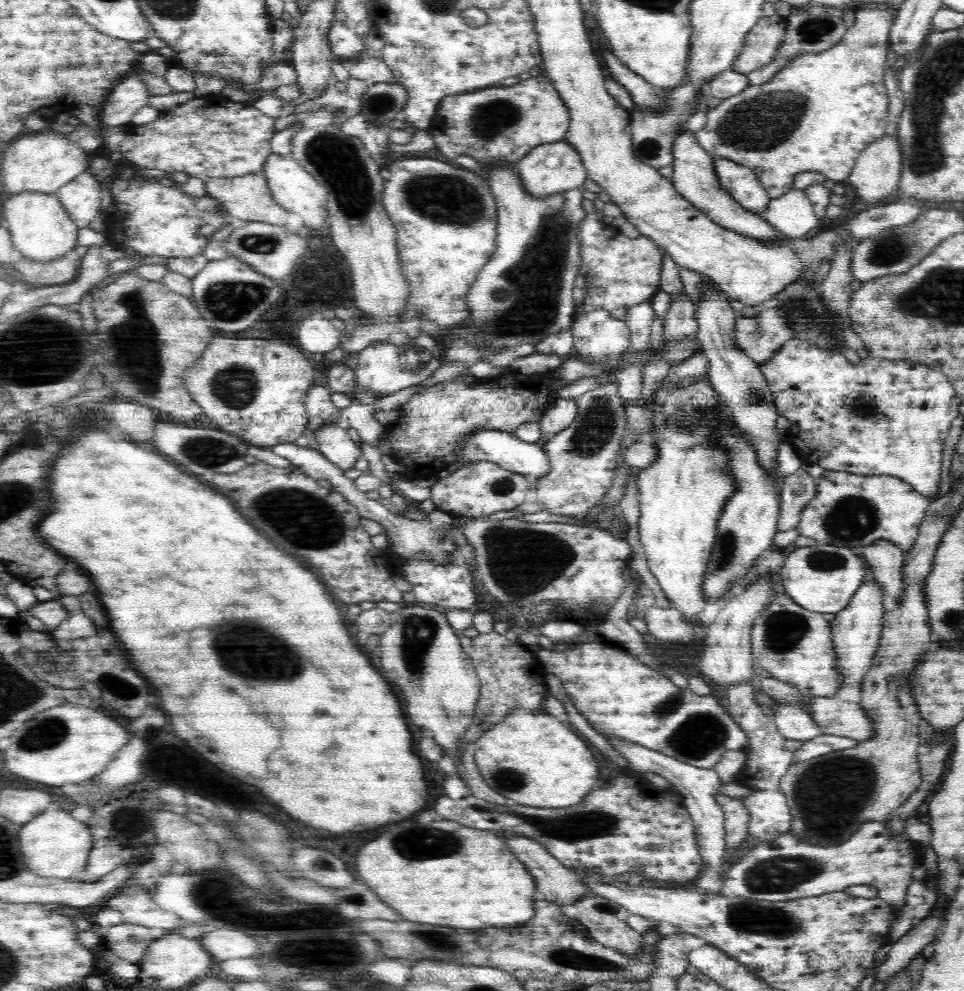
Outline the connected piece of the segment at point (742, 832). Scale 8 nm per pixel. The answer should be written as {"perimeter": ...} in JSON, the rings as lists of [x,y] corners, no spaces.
{"perimeter":[[[718,793],[715,796],[716,802],[722,808],[725,815],[724,829],[726,829],[726,852],[724,862],[728,867],[728,859],[736,852],[742,841],[746,840],[748,834],[747,826],[751,818],[746,811],[746,805],[741,797],[730,797]]]}

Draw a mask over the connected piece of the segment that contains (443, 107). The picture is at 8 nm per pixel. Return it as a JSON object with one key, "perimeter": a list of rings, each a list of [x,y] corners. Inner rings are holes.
{"perimeter":[[[542,73],[536,78],[521,80],[513,86],[504,86],[501,84],[492,87],[482,88],[476,92],[464,92],[456,95],[444,97],[436,109],[434,118],[431,118],[432,124],[427,126],[427,130],[433,136],[434,146],[432,153],[436,157],[446,162],[455,164],[455,159],[464,154],[470,156],[478,162],[478,169],[491,167],[492,164],[514,164],[519,162],[524,156],[540,146],[552,142],[565,140],[568,132],[570,115],[564,101],[559,93],[553,87],[551,80]]]}

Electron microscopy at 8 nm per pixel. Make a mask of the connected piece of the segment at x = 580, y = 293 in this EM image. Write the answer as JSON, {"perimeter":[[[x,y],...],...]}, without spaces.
{"perimeter":[[[583,199],[585,219],[579,222],[579,243],[582,255],[580,272],[574,284],[575,316],[603,309],[611,313],[618,308],[630,309],[635,305],[647,303],[660,288],[662,254],[666,254],[650,237],[641,235],[630,239],[616,227],[598,221],[591,200]]]}

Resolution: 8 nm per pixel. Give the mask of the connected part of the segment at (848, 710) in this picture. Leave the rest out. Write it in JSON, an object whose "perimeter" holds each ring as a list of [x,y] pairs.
{"perimeter":[[[841,696],[814,697],[808,702],[808,711],[814,722],[826,734],[844,736],[860,743],[870,740],[874,729],[860,703],[840,700]]]}

